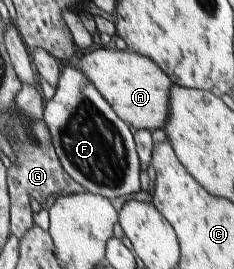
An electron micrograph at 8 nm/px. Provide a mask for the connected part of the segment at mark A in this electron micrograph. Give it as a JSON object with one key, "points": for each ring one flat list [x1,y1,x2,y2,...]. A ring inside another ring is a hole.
{"points":[[96,45,80,60,79,70,95,86,124,123,134,129,163,129,167,123,171,79,151,59,120,51,112,46]]}

